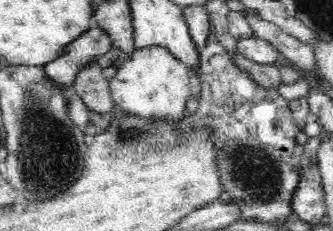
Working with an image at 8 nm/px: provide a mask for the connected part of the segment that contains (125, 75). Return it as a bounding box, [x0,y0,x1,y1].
[108,45,192,124]

